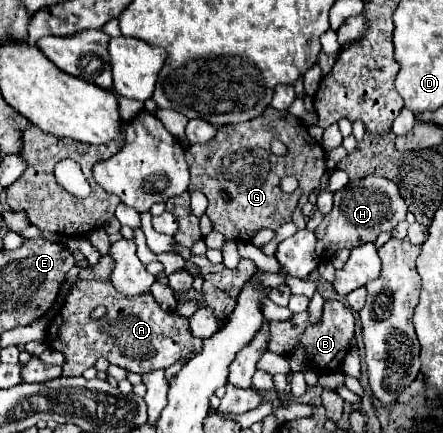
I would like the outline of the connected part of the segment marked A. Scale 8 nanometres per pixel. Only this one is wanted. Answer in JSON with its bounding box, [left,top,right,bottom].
[44,281,202,377]

